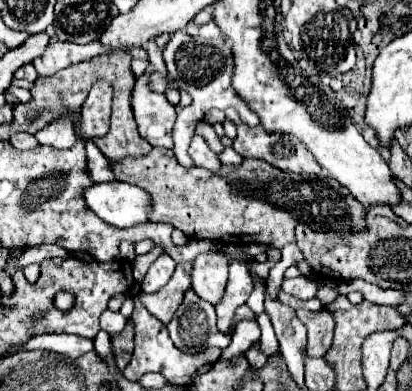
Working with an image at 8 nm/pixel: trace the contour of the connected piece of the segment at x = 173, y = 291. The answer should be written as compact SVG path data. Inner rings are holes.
M192 262L186 264L178 264L174 270L174 276L170 278L170 282L160 288L154 294L146 294L142 292L138 298L142 300L142 304L156 316L160 318L164 324L168 322L168 318L174 316L176 308L180 306L180 300L184 296L184 292L190 288L190 268Z

